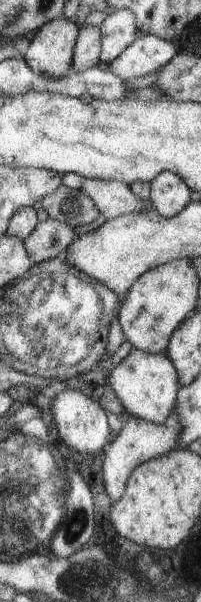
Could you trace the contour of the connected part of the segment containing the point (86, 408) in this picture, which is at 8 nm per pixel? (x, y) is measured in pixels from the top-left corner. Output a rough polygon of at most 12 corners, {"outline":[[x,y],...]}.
{"outline":[[76,390],[58,393],[53,419],[75,455],[115,439],[106,411]]}

